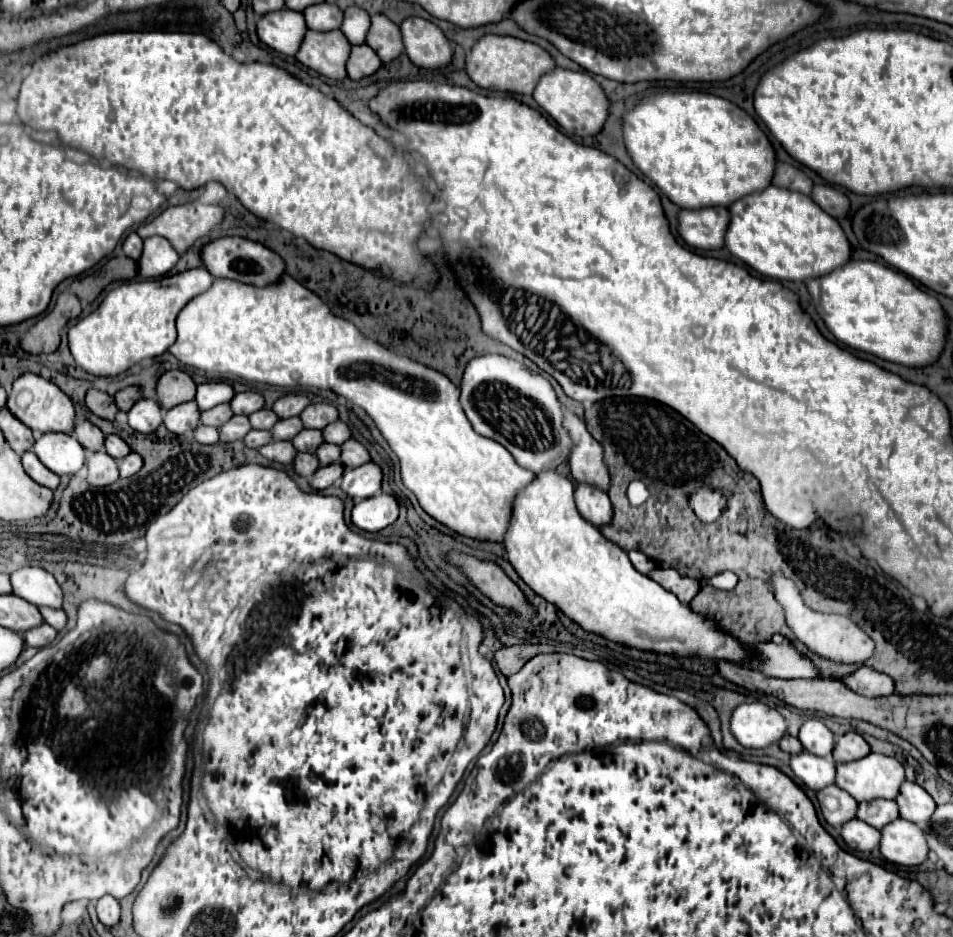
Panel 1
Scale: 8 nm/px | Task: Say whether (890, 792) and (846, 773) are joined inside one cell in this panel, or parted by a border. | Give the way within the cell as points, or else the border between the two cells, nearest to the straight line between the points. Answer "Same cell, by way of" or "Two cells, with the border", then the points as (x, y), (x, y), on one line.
Same cell, by way of (869, 778)

